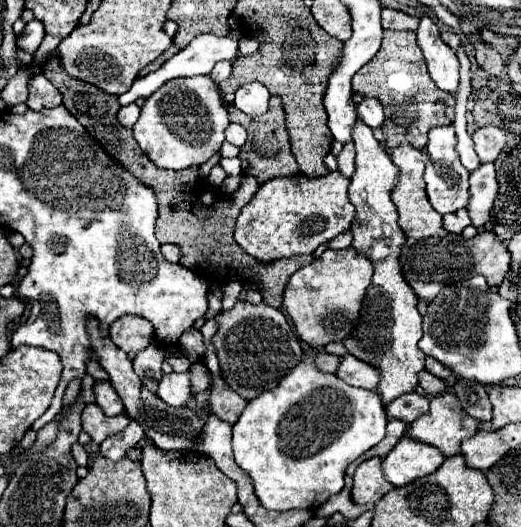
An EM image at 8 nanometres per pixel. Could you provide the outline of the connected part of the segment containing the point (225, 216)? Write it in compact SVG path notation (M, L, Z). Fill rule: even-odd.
M50 57L44 63L42 73L62 93L64 107L70 111L70 115L74 115L86 127L86 131L104 147L104 151L110 153L110 157L116 163L120 163L126 171L130 171L142 185L150 187L156 193L156 201L158 201L156 239L160 243L174 243L180 247L180 253L182 253L180 265L182 267L200 271L200 273L204 273L204 277L208 281L214 281L220 285L226 285L230 281L238 281L242 285L258 281L260 283L258 289L264 297L264 303L268 303L270 307L278 307L278 309L282 307L282 293L284 293L286 281L290 279L290 275L294 271L298 271L300 267L314 261L314 255L296 255L290 259L276 259L270 263L260 263L240 249L240 245L234 241L234 225L236 225L236 217L238 217L240 209L254 197L254 193L260 187L254 177L244 175L238 191L224 193L222 189L212 187L208 181L200 181L198 167L190 167L184 171L160 169L146 157L146 153L142 153L142 149L138 147L138 143L132 137L132 129L126 129L118 123L116 115L120 111L120 103L118 103L116 95L108 95L106 91L100 91L98 87L94 87L90 83L82 83L82 81L70 77L62 69L58 57ZM206 189L210 189L214 195L214 203L210 207L204 207L202 199L200 199Z

